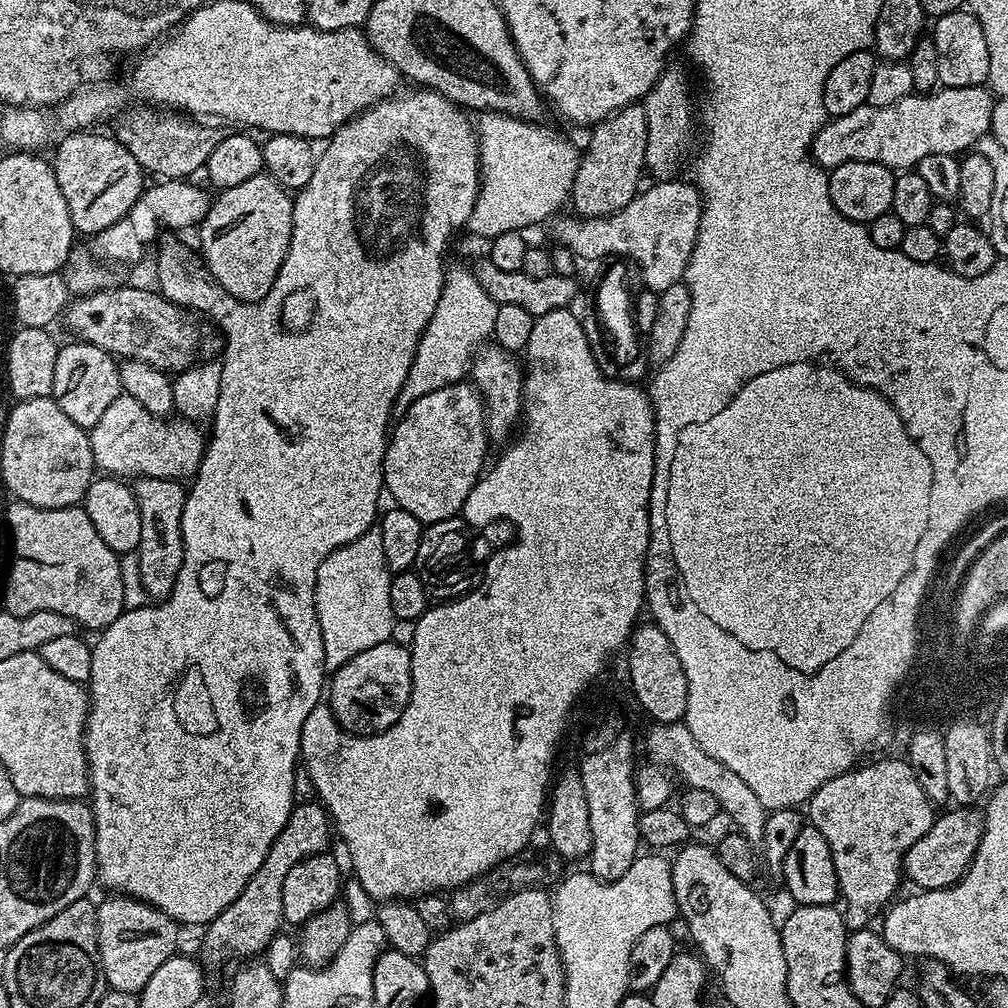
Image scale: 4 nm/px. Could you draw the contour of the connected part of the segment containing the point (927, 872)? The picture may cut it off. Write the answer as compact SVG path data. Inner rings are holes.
M956 806L953 812L944 812L933 819L930 830L910 846L904 856L903 875L908 876L920 890L938 890L951 888L957 884L972 865L974 854L978 850L978 842L984 829L984 814L976 806Z

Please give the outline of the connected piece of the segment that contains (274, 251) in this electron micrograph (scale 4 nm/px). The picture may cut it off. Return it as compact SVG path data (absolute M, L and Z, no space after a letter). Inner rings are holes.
M261 174L254 178L246 178L246 182L239 186L223 189L213 199L206 218L198 225L198 252L202 257L202 263L213 280L235 300L245 300L247 304L254 304L257 300L266 298L266 294L270 294L270 286L274 286L274 278L278 278L278 270L282 270L282 262L290 246L290 234L294 227L292 201L289 189L283 188L273 176Z

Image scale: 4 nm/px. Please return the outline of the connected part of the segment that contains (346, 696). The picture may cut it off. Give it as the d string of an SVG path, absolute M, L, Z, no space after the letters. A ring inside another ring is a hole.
M393 640L382 642L378 646L370 646L370 650L362 650L362 654L354 654L354 658L350 658L350 662L346 662L341 668L335 669L331 673L330 683L326 688L326 703L332 709L332 717L336 719L346 732L353 732L355 736L372 736L378 732L384 732L390 726L394 726L394 722L398 722L398 718L402 714L402 710L406 710L408 699L410 698L410 690L412 689L412 653L409 649L395 644Z

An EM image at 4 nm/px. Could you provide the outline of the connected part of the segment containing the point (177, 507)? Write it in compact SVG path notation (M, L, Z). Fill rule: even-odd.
M141 476L135 481L134 491L138 498L138 514L142 514L142 538L134 554L138 558L138 570L142 573L142 586L146 586L146 594L159 602L172 593L174 582L182 570L182 510L186 488L175 480Z

